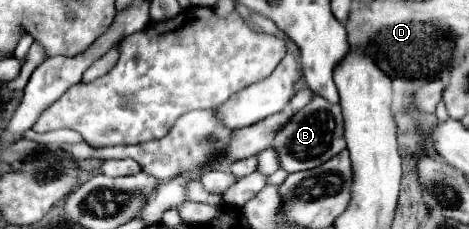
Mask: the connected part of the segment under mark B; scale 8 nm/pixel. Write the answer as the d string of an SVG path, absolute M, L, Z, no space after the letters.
M314 95L310 103L302 107L302 111L298 111L272 139L272 149L278 153L278 163L288 173L314 169L338 155L344 147L346 141L342 135L340 105L332 105L318 95Z

